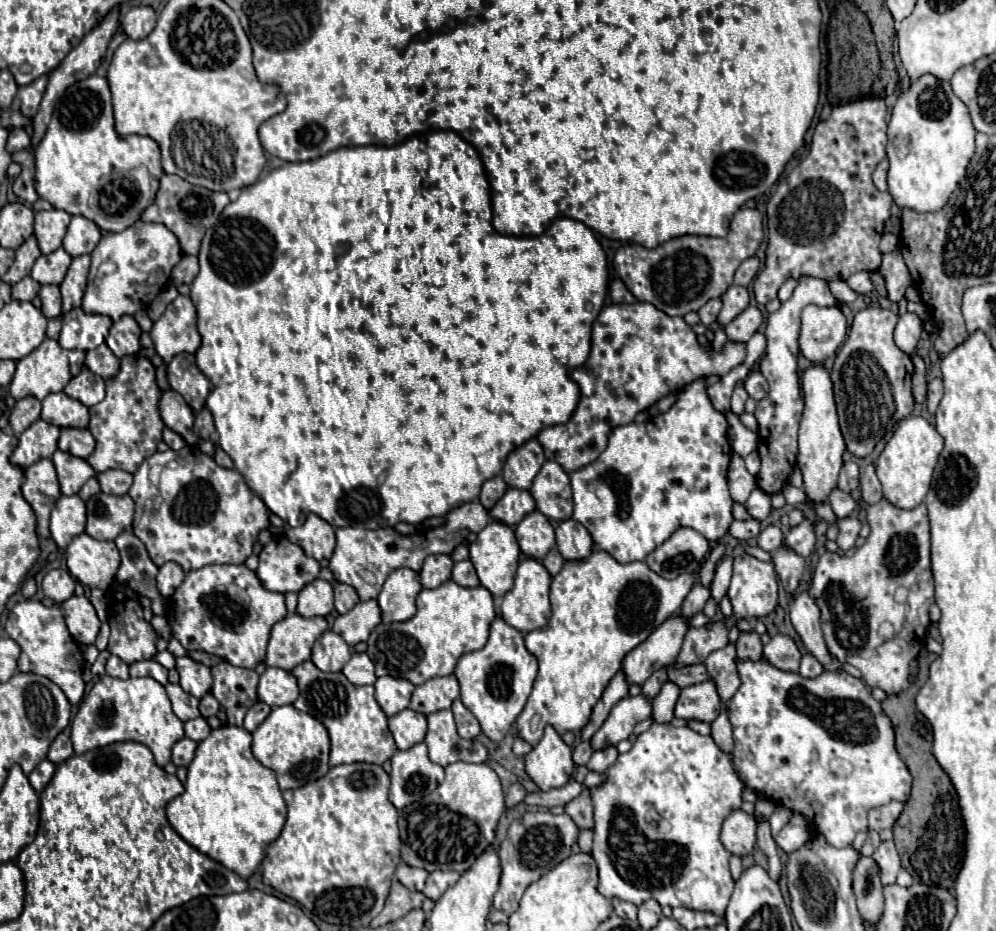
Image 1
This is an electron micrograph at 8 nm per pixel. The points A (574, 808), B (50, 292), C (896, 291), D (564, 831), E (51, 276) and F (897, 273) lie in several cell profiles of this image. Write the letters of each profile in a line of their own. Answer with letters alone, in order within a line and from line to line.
A
B
C F
D
E

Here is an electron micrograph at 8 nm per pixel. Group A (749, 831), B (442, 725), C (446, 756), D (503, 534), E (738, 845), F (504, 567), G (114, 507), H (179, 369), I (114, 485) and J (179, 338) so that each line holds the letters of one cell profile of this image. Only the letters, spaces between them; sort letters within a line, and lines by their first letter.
A E
B C
D F
G
H
I
J

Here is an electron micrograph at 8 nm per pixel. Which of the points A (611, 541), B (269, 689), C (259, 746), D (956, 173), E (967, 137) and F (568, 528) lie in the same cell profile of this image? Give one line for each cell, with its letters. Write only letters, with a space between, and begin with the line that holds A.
A
B
C
D E
F

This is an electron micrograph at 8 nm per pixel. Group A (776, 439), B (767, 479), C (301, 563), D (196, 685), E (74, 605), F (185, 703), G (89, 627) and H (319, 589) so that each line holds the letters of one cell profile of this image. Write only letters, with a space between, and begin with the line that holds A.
A B
C
D
E G
F
H

